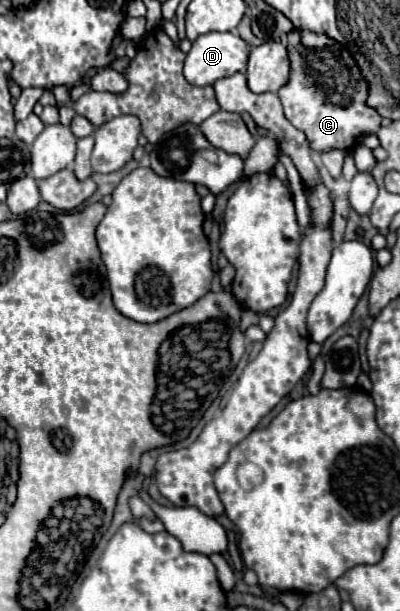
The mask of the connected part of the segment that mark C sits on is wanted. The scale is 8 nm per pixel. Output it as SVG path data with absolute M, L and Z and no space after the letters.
M292 31L288 35L288 57L292 63L290 81L278 91L286 119L306 133L314 151L348 149L362 133L380 129L380 115L364 99L368 85L352 55L334 39L316 33Z

